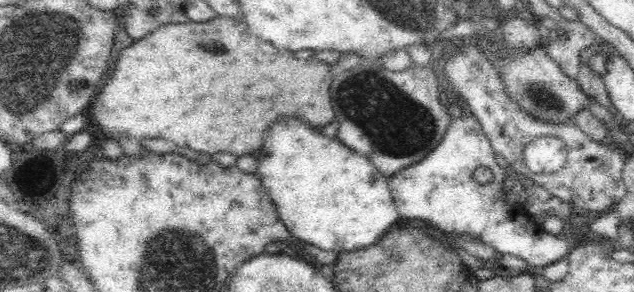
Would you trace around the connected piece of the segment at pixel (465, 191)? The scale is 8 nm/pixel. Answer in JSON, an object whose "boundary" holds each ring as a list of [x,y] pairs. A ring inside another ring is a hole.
{"boundary":[[[465,114],[452,121],[432,152],[388,177],[400,218],[416,218],[432,224],[450,241],[460,234],[477,238],[497,253],[524,260],[534,272],[565,259],[570,252],[566,237],[571,230],[566,226],[562,237],[554,237],[526,217],[522,206],[506,205],[502,195],[506,173],[495,156],[489,138],[474,115]],[[480,166],[490,169],[494,175],[486,184],[480,184],[474,178],[474,171]]]}

